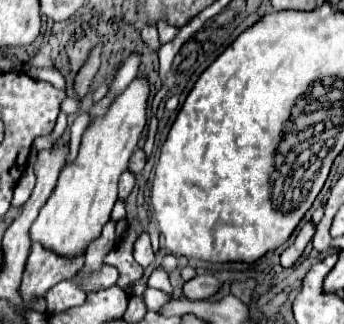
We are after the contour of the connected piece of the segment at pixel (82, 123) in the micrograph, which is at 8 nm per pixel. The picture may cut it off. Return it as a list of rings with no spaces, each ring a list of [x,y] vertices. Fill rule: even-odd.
[[[89,108],[83,109],[70,127],[69,154],[65,165],[72,163],[77,157],[81,137],[91,121],[88,110]]]

